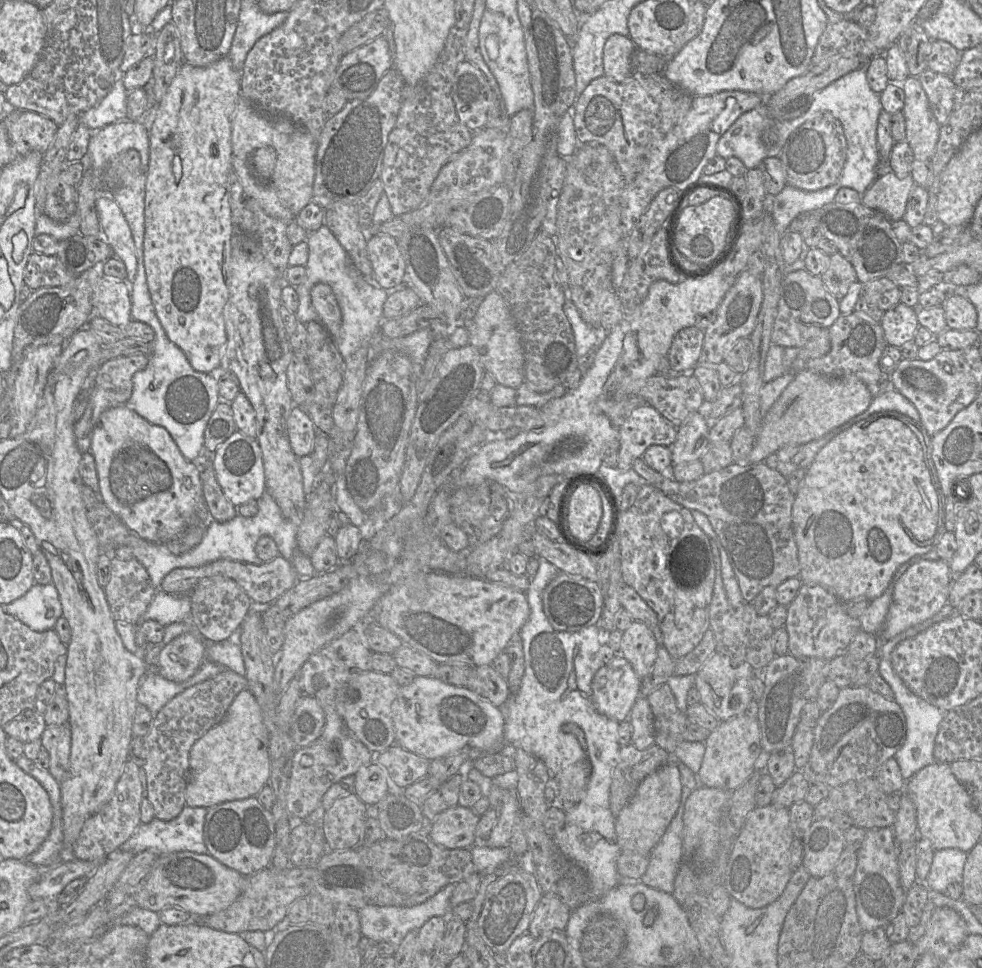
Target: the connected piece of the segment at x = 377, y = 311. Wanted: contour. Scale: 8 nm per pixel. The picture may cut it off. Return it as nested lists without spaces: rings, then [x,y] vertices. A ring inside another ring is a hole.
[[[324,224],[309,234],[306,243],[309,249],[308,261],[305,265],[306,277],[301,284],[293,286],[299,299],[299,306],[295,312],[296,318],[305,325],[310,321],[318,320],[311,303],[310,291],[317,283],[328,284],[335,295],[342,315],[341,331],[334,342],[342,357],[346,359],[359,347],[367,344],[369,346],[371,338],[384,319],[383,306],[389,294],[385,289],[376,285],[373,278],[366,280],[363,277],[341,244]]]

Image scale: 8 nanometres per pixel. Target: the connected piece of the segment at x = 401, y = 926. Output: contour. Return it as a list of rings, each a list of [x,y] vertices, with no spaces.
[[[448,884],[426,901],[413,906],[366,905],[358,910],[362,936],[397,948],[410,931],[418,930],[432,917],[446,918],[450,914],[450,897],[454,888],[455,884]]]

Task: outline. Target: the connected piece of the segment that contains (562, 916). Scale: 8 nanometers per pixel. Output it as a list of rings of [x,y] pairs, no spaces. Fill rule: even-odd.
[[[542,894],[532,914],[528,933],[540,937],[550,932],[565,931],[571,912],[554,894]]]

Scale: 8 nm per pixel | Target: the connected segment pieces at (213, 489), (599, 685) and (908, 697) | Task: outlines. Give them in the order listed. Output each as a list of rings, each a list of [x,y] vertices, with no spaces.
[[[203,451],[201,455],[192,461],[201,472],[203,496],[210,512],[212,521],[224,523],[233,519],[237,513],[237,507],[232,505],[225,497],[219,486],[212,463],[212,454]]]
[[[620,654],[595,673],[592,682],[592,703],[595,709],[618,723],[628,720],[640,696],[642,680],[631,664]]]
[[[878,647],[879,668],[878,673],[891,687],[894,693],[894,700],[901,707],[906,719],[906,739],[902,747],[894,755],[903,778],[907,781],[919,770],[935,762],[934,743],[938,733],[944,713],[937,707],[929,704],[920,697],[913,694],[899,678],[892,667],[890,649],[888,647]]]

